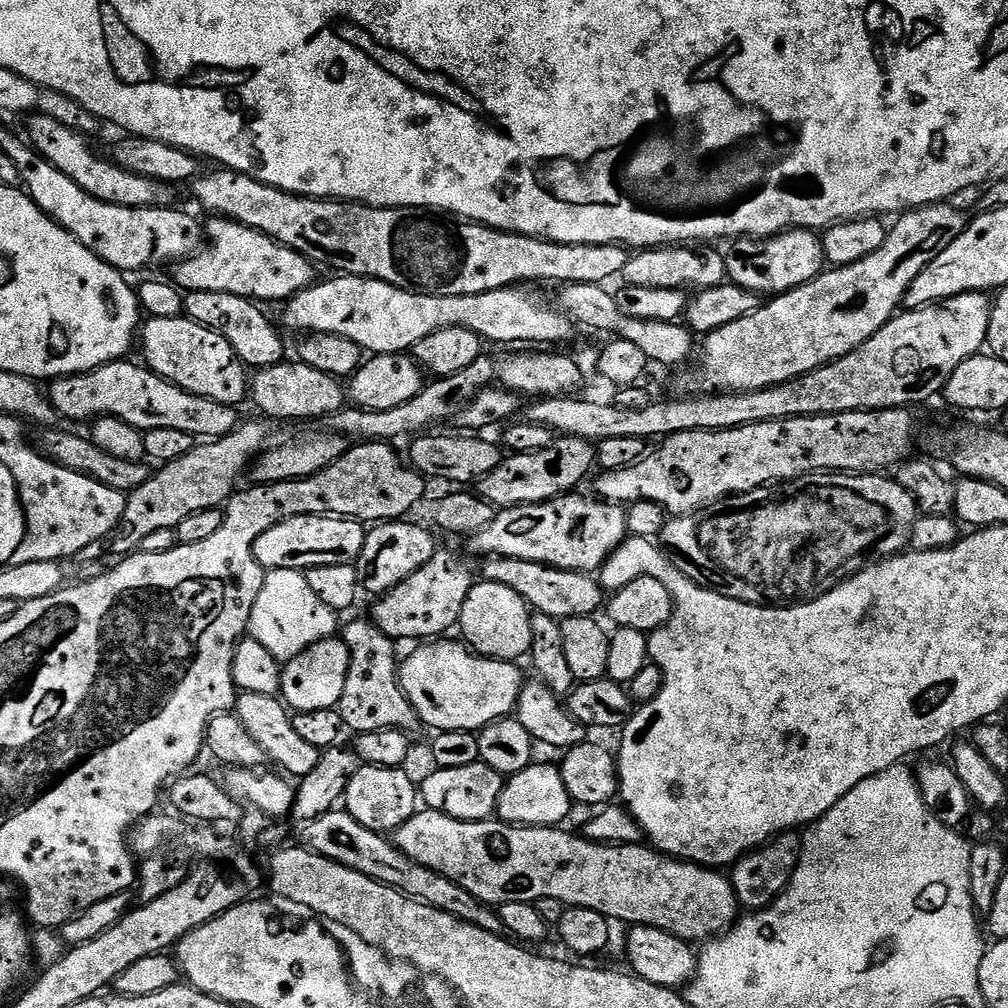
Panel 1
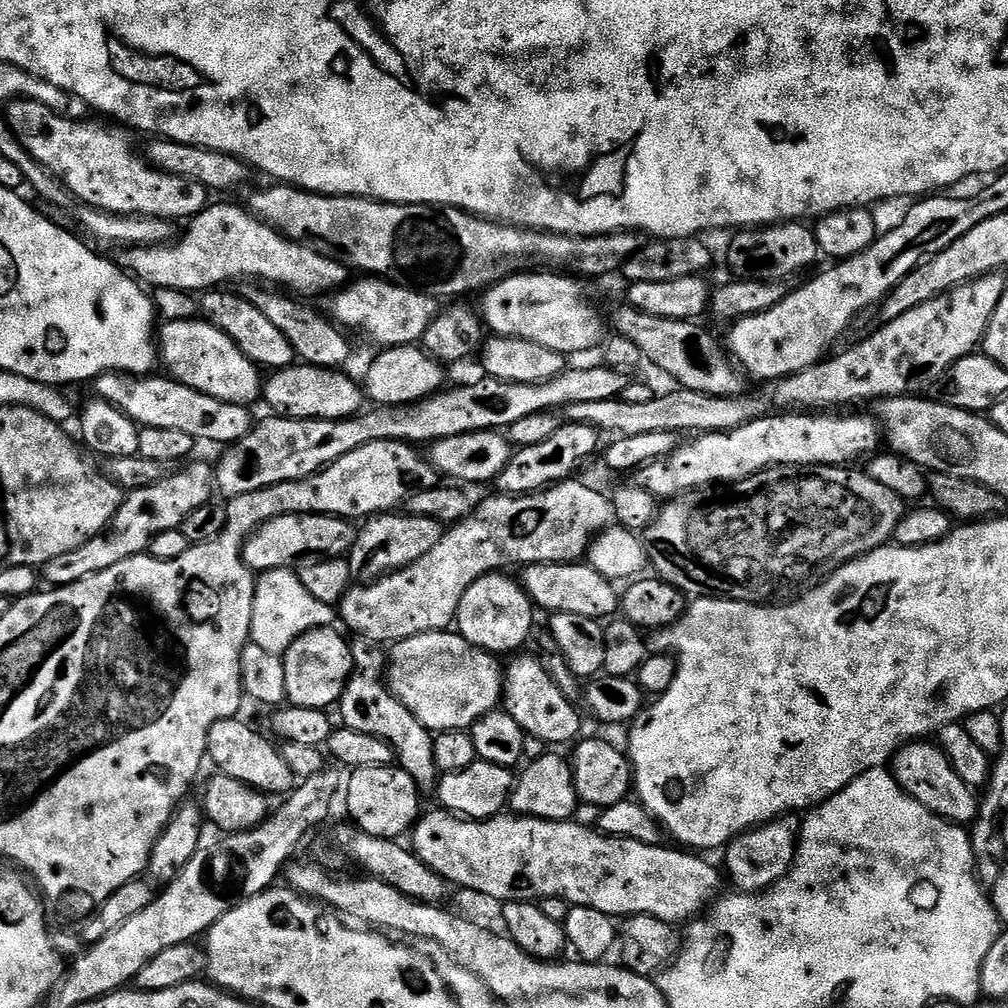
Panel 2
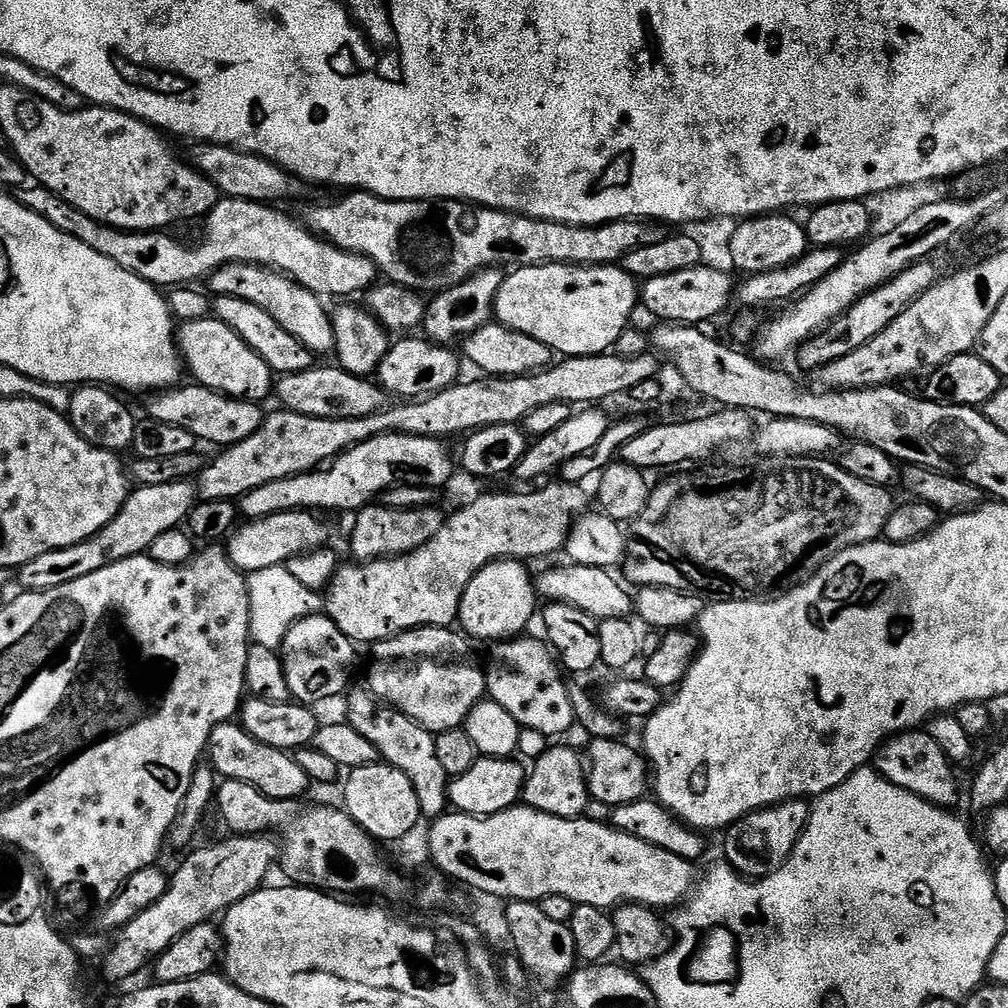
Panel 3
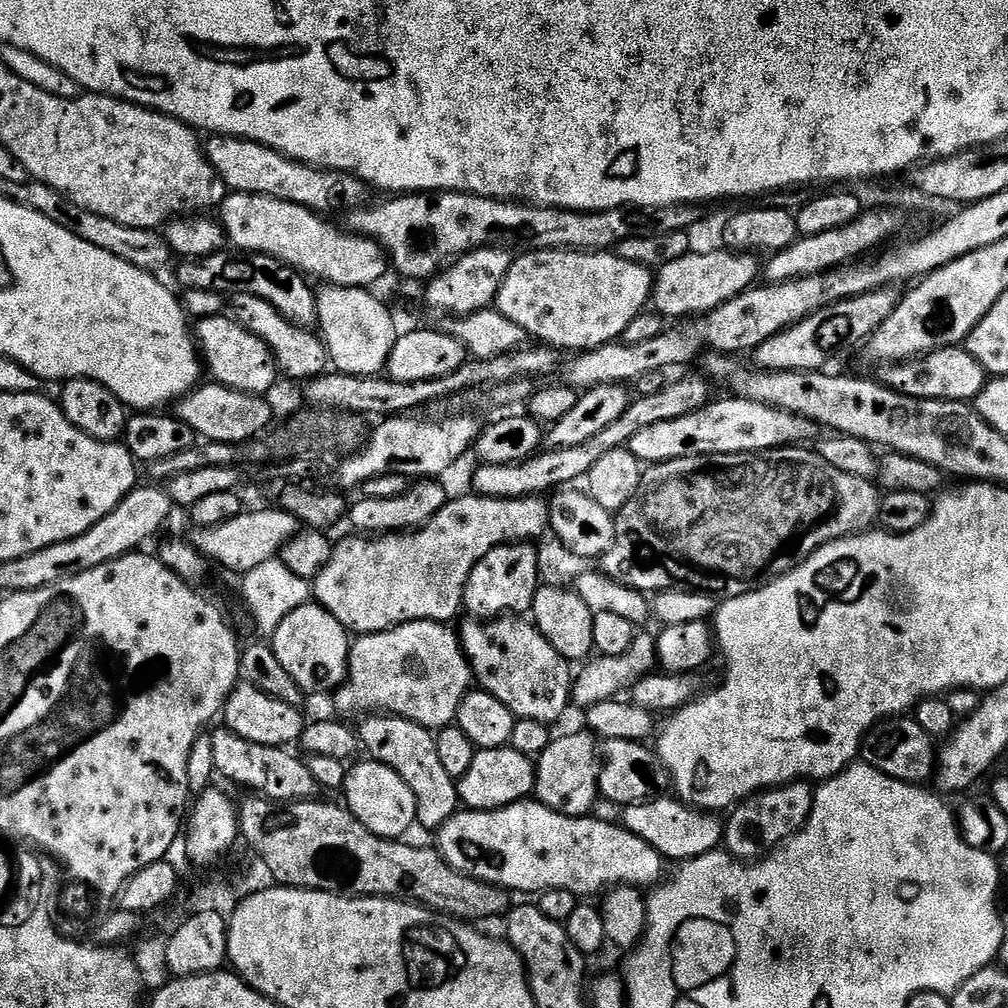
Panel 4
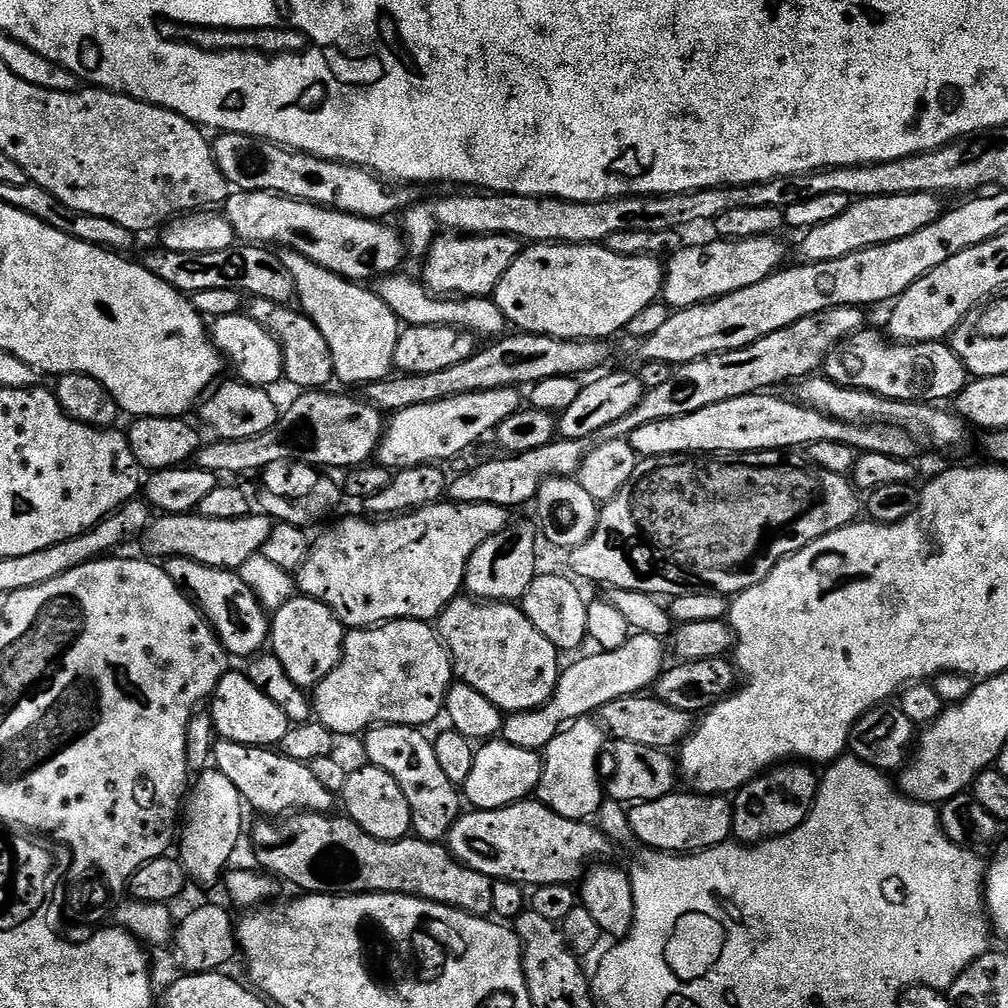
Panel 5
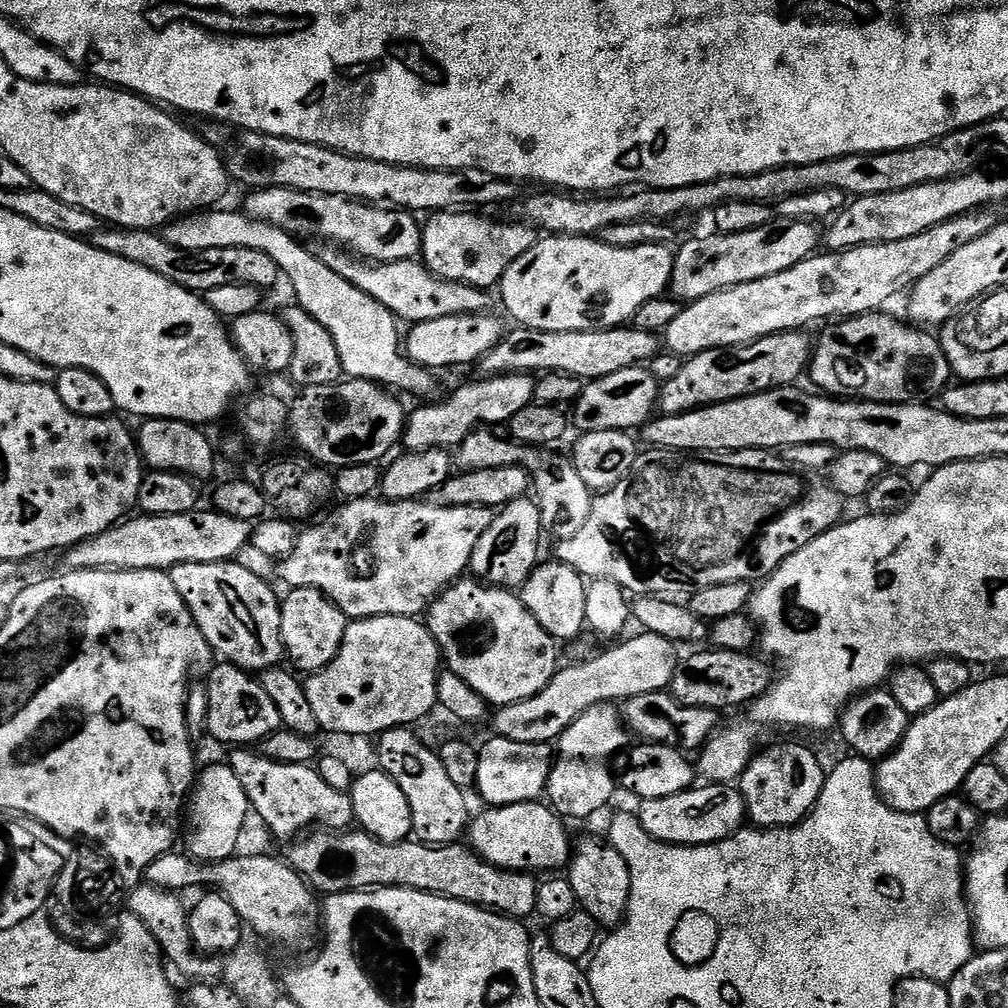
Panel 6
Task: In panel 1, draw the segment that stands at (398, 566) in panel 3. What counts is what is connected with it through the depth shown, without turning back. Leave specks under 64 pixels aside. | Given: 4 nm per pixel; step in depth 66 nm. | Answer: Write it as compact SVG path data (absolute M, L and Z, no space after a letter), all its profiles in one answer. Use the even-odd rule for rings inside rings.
M565 494L553 500L543 500L541 504L519 504L513 508L499 509L490 523L471 537L473 550L480 555L480 558L505 556L548 564L551 568L561 568L571 572L599 573L609 554L616 551L629 535L628 514L621 505L599 498L587 500L584 496L576 495L580 494ZM438 550L434 554L434 558L430 558L430 562L426 562L426 566L422 566L414 574L410 574L410 578L406 578L406 582L402 582L398 586L394 586L392 592L386 592L383 596L375 601L376 604L372 608L370 620L377 628L380 628L382 634L389 636L391 640L403 642L403 640L416 640L412 642L420 642L425 638L440 638L457 627L462 614L462 602L466 598L466 594L472 589L474 577L444 550Z

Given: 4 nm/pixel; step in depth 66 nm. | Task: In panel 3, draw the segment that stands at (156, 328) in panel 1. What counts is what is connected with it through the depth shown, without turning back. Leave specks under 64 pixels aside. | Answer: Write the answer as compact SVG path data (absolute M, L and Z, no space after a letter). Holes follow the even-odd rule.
M185 320L176 332L176 346L183 367L193 381L201 388L209 388L223 396L232 396L235 400L264 402L274 392L274 373L256 351L250 350L230 326L221 320Z

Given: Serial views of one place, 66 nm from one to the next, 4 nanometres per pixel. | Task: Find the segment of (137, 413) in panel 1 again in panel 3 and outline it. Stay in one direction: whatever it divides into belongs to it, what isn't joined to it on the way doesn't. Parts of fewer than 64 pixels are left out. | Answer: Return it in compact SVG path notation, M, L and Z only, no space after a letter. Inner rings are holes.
M188 382L185 388L173 386L149 395L147 415L158 422L170 422L170 426L182 426L182 430L190 430L195 434L197 441L208 444L227 446L237 444L254 430L264 424L265 409L259 403L251 400L235 400L232 396L223 396L209 388L201 388L195 382Z

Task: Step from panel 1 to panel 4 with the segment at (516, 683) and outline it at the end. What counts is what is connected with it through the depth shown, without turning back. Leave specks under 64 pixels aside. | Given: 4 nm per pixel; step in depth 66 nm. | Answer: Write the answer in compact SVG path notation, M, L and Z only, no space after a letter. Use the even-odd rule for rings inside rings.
M415 620L409 624L398 624L385 632L357 635L351 641L347 679L334 692L337 710L401 716L402 719L412 720L429 730L449 727L455 721L462 698L474 684L468 655L460 645L459 635L450 629L451 627L433 620Z

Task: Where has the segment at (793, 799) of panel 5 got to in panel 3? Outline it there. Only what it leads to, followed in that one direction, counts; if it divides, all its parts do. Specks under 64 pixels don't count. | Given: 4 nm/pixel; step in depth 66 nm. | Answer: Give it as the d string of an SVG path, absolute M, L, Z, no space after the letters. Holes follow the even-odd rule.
M801 798L783 800L780 804L771 804L768 808L759 808L738 818L729 828L723 829L723 859L745 878L769 876L788 860L798 838L804 833L809 811L809 801Z

